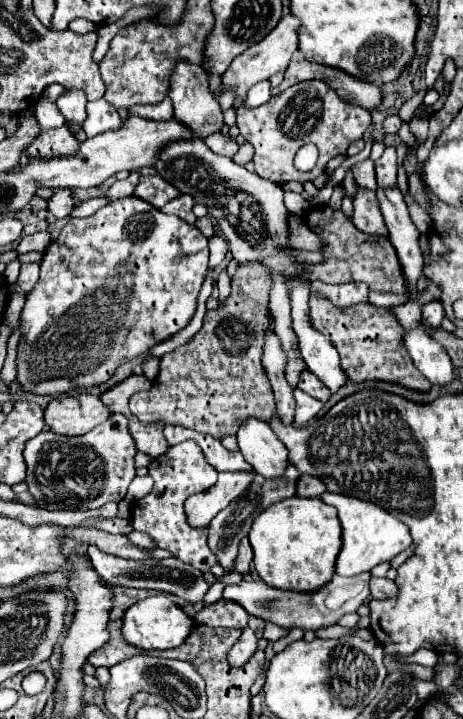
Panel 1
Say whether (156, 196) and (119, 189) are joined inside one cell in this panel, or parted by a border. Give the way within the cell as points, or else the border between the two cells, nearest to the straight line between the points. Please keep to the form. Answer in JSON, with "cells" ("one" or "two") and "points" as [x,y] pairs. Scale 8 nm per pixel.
{"cells":"two","points":[[133,196],[134,188],[137,186],[140,176]]}

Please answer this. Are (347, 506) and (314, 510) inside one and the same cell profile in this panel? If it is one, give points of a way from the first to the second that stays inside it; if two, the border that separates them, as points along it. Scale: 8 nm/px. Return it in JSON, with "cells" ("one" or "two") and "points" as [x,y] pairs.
{"cells":"two","points":[[320,498],[323,503],[328,503],[337,509],[342,527],[342,549],[336,562],[335,574]]}

